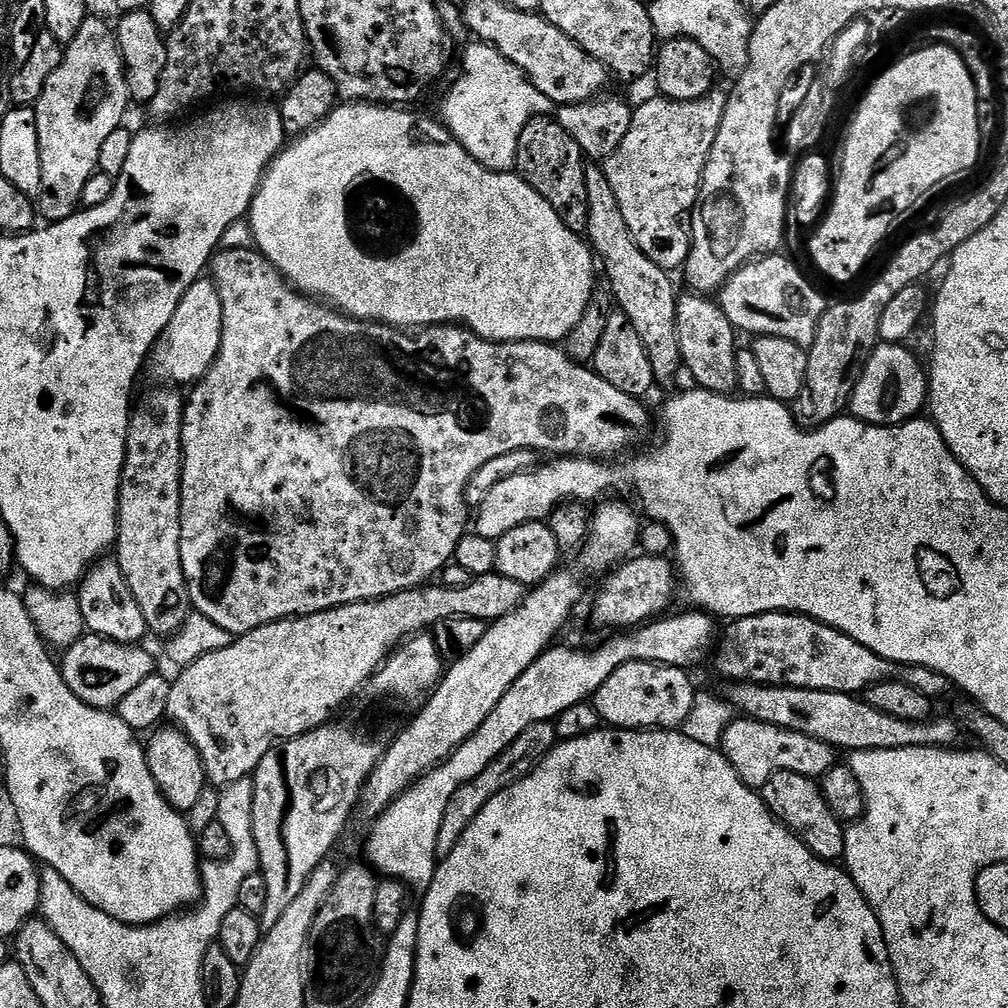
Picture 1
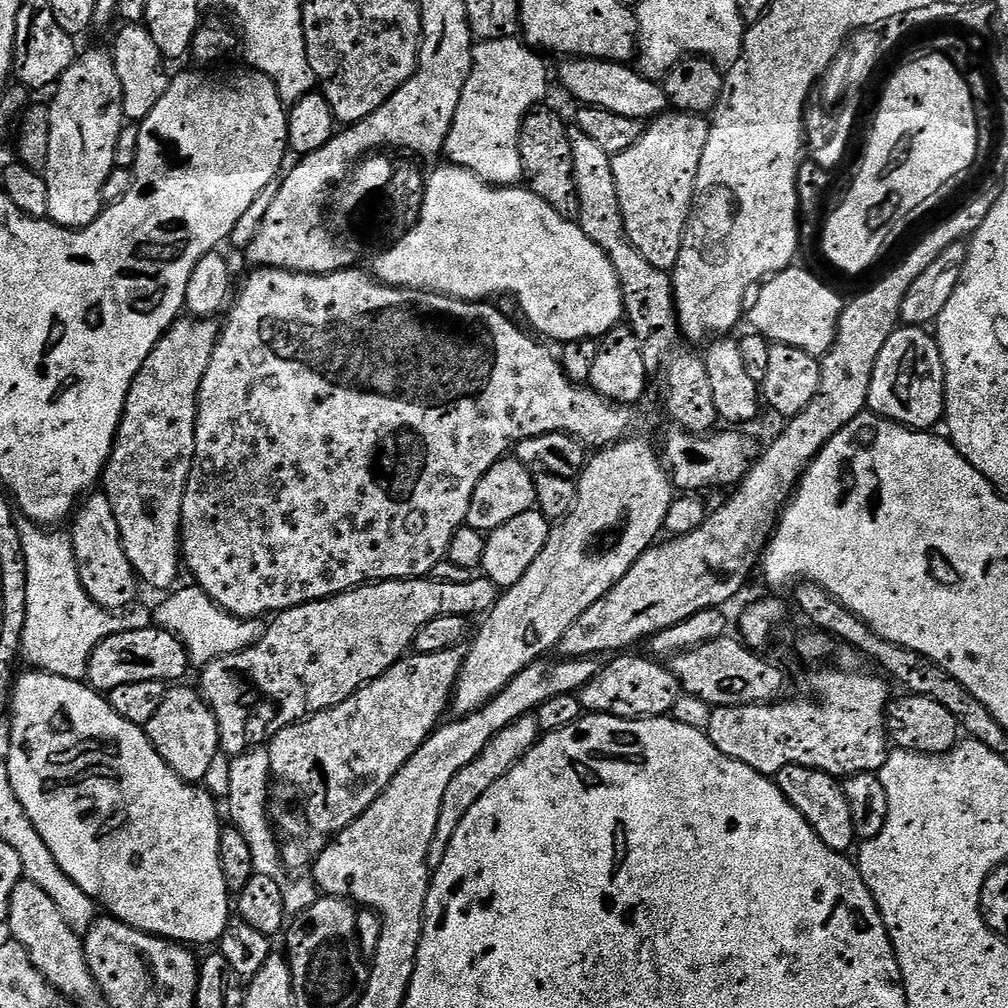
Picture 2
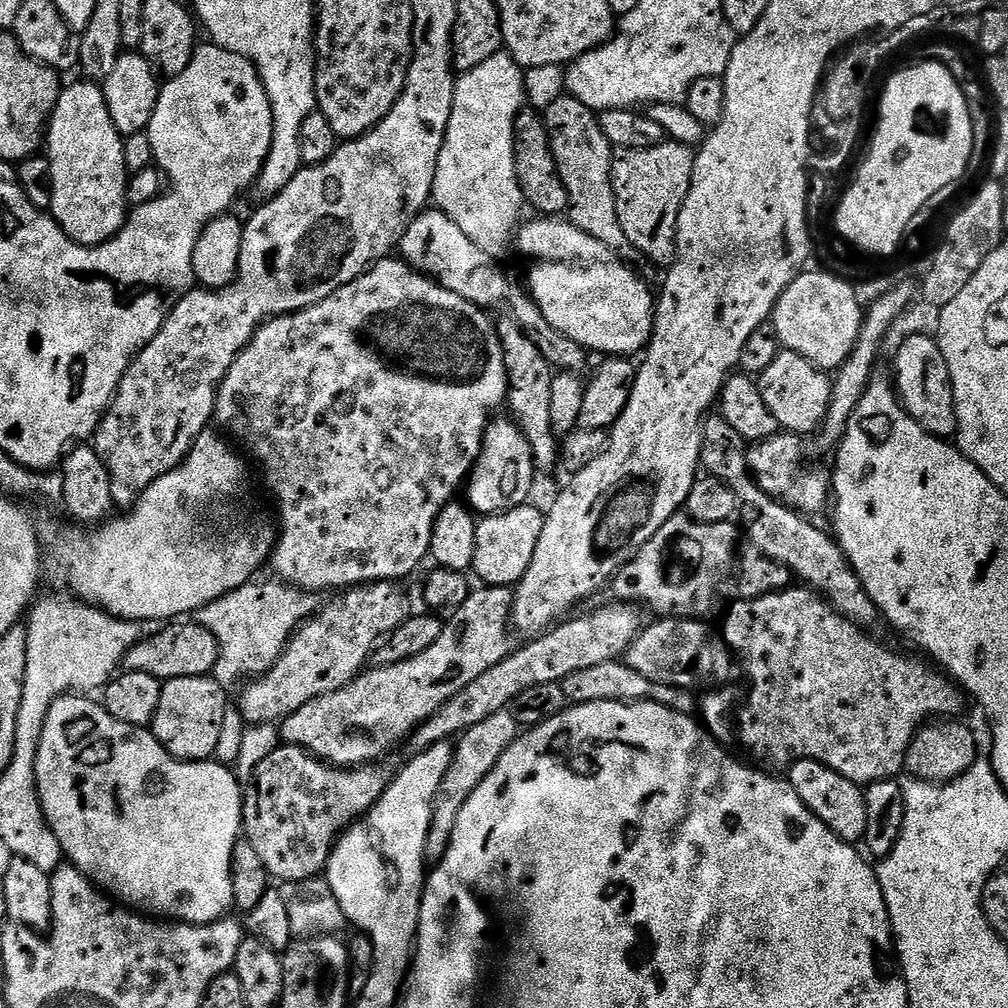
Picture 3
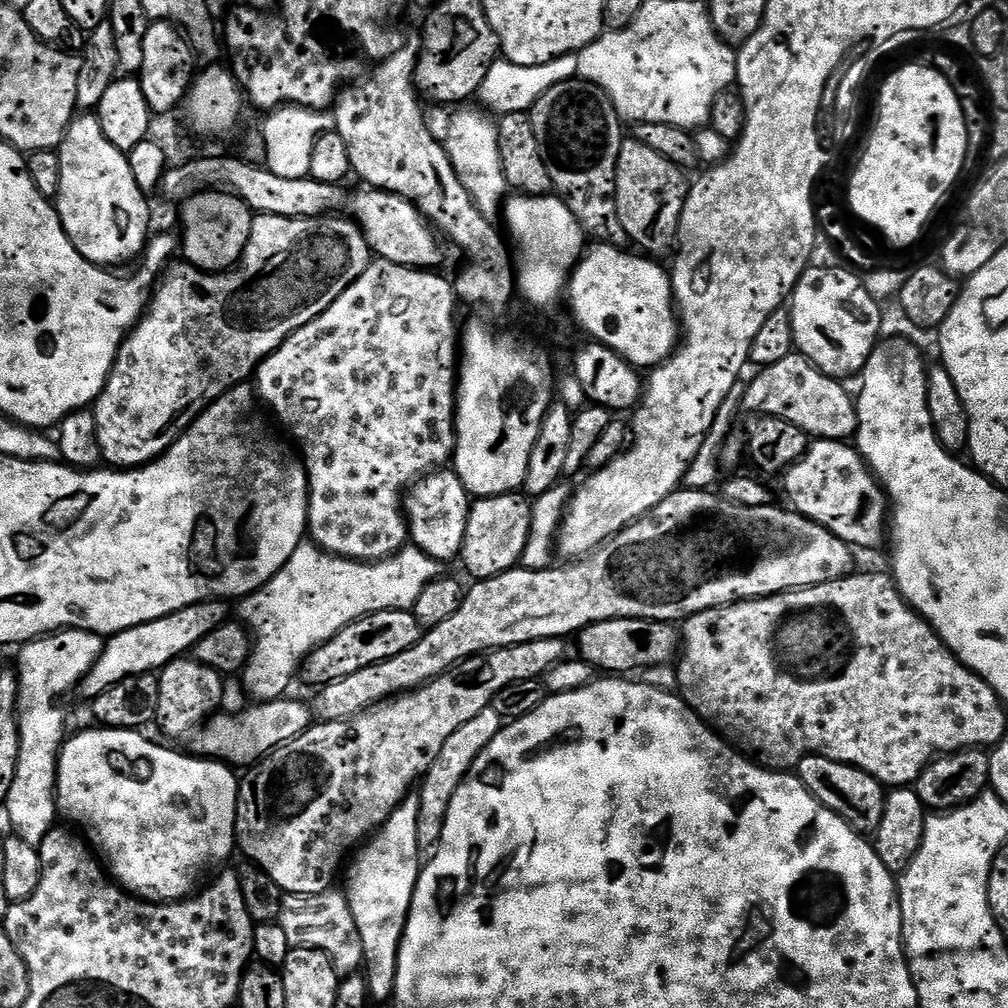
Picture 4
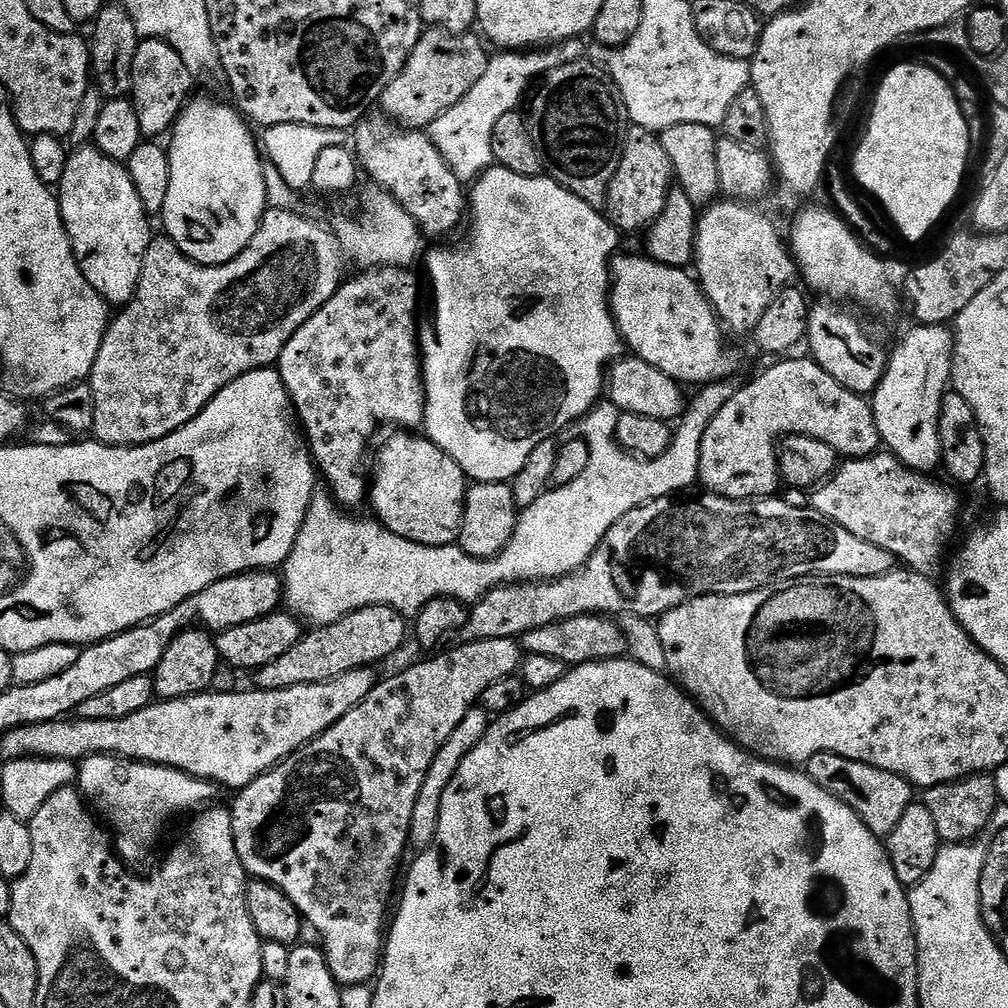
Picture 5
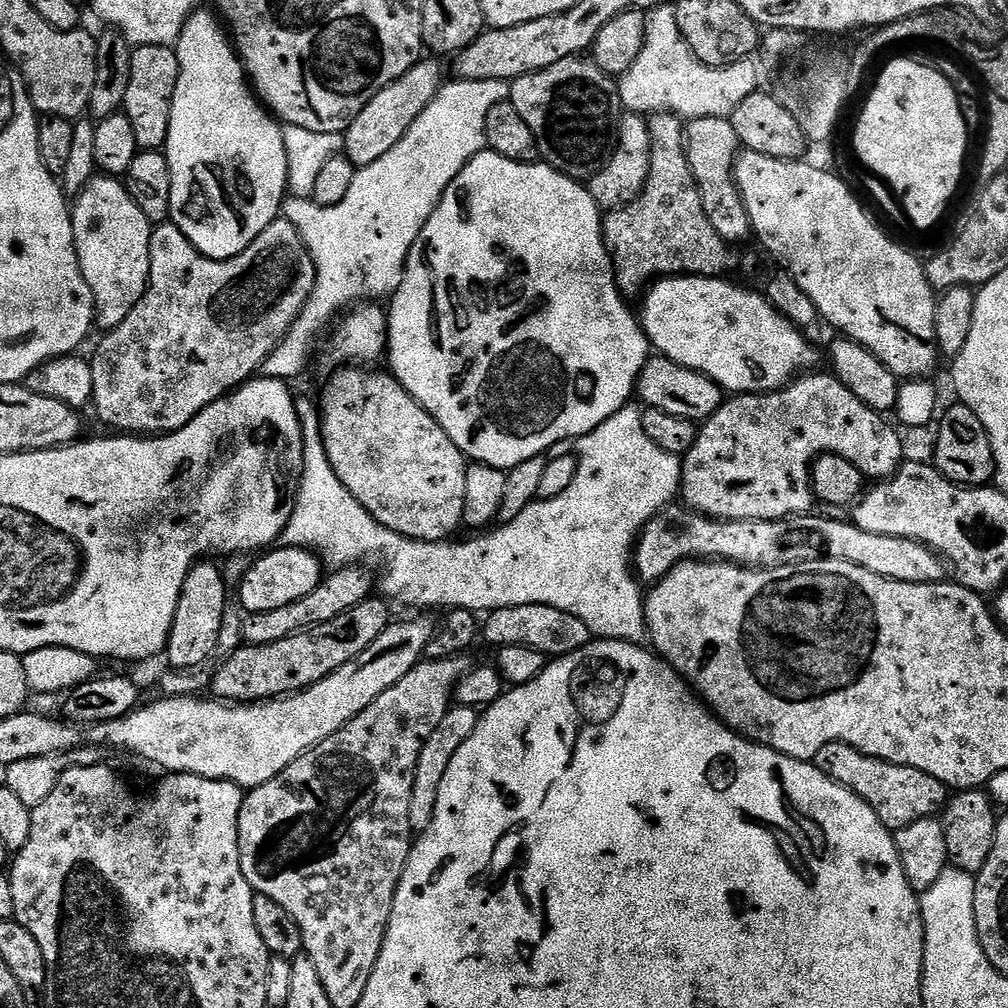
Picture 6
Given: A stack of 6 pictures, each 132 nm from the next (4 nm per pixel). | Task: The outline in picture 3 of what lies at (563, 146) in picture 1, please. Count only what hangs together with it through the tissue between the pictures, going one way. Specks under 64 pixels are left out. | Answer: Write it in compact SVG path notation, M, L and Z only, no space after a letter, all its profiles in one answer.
M531 106L521 108L514 122L514 158L518 170L518 182L522 186L525 205L544 218L560 218L567 213L566 186L558 174L554 154L550 146L543 115Z

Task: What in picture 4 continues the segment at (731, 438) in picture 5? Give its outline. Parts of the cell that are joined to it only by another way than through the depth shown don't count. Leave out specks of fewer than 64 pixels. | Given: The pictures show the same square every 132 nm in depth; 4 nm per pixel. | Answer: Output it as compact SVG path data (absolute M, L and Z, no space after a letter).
M793 354L782 358L782 362L774 362L774 366L759 369L757 376L750 380L744 395L744 408L752 414L777 416L786 422L794 422L809 437L822 440L851 441L856 434L856 401L853 393L848 393L843 383L833 380L822 370L818 370L802 355Z

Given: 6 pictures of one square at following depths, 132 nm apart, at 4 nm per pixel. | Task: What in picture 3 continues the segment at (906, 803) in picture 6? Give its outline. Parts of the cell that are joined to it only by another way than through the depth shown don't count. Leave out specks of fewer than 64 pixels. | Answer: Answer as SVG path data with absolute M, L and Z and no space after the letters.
M800 760L787 769L786 779L798 794L798 798L806 802L808 809L835 836L853 846L863 841L866 834L866 798L861 785L850 782L850 778L842 778L838 770L830 770L830 766L817 760Z

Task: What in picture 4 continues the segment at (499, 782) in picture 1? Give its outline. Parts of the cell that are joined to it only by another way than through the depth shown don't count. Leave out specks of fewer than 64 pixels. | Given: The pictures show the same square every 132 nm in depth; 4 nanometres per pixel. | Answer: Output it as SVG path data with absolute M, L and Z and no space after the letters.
M492 707L482 710L482 714L470 718L470 722L465 722L460 729L454 730L450 734L448 741L442 745L442 750L438 758L434 758L434 766L428 768L428 773L419 781L418 795L418 854L421 865L429 864L436 857L436 849L440 847L442 838L442 826L446 826L446 814L450 810L450 802L458 790L458 786L466 778L470 766L494 742L494 738L500 733L502 721L498 710Z

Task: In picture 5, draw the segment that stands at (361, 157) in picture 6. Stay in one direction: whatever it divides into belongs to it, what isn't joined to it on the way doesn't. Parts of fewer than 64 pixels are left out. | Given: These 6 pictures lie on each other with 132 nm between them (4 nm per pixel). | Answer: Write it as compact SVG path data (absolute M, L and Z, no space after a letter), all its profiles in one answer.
M434 27L420 35L418 46L410 54L406 66L378 101L379 107L384 107L383 115L393 125L404 130L431 129L432 123L446 114L450 106L462 102L462 98L474 90L474 82L486 74L490 52L484 49L485 41L479 35L472 35Z

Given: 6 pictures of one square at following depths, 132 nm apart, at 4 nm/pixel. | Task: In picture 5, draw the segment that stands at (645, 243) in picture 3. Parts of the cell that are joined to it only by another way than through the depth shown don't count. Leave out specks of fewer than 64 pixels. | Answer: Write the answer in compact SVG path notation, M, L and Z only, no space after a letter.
M629 127L622 162L608 187L606 215L621 233L643 233L662 214L669 192L674 188L672 163L662 150L659 135L645 128Z

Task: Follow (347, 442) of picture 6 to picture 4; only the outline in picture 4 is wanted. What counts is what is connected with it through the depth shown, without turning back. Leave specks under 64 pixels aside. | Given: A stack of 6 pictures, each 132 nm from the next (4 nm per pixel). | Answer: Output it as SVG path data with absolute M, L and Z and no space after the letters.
M433 470L411 485L404 501L411 543L435 560L455 561L466 538L470 493L452 470Z

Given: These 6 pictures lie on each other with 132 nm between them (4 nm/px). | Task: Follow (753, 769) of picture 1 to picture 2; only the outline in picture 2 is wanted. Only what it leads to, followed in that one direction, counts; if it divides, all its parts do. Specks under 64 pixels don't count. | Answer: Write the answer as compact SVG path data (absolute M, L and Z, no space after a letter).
M832 666L813 671L816 673L812 676L812 692L820 699L820 704L815 704L812 700L789 699L775 704L712 708L712 716L708 719L706 729L710 742L714 742L714 746L718 746L722 754L758 770L764 776L775 777L777 772L791 764L822 770L837 778L857 776L863 772L879 773L890 751L889 681L880 674L871 676L868 672L843 672L840 668L828 667Z

